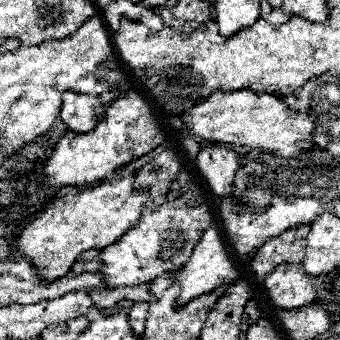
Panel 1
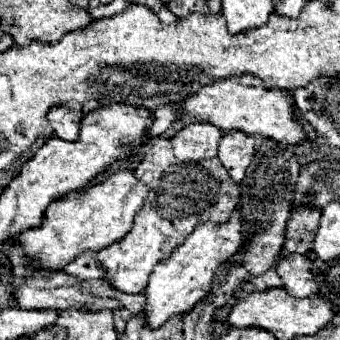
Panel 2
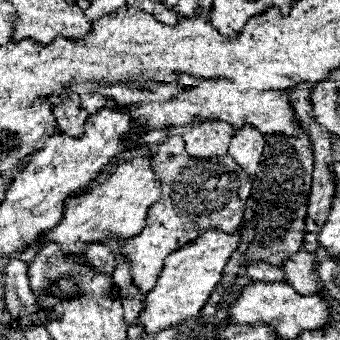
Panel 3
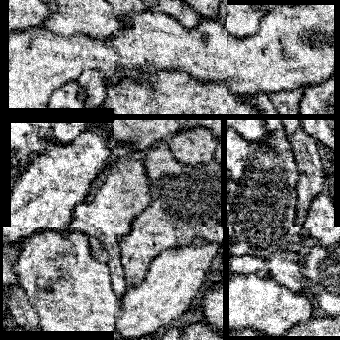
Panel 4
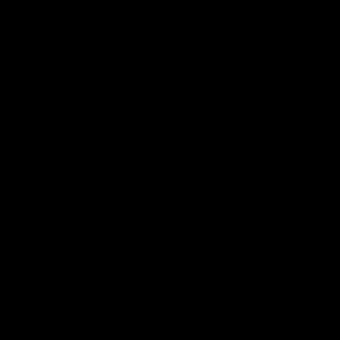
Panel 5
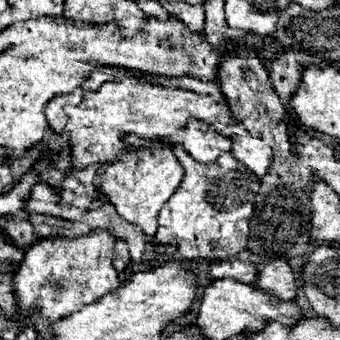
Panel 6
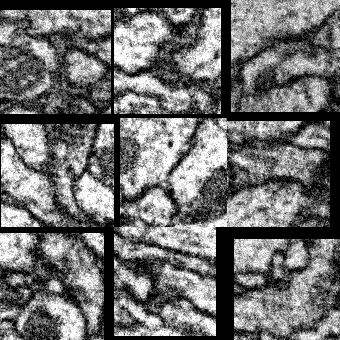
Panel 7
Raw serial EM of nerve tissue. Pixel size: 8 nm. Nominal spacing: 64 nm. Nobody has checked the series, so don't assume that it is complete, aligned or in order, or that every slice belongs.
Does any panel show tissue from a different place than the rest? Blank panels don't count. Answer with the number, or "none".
none

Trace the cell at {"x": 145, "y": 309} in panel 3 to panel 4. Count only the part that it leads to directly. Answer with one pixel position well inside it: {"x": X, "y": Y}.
{"x": 173, "y": 278}

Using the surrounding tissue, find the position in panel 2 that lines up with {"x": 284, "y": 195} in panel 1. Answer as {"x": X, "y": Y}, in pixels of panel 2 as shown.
{"x": 296, "y": 188}

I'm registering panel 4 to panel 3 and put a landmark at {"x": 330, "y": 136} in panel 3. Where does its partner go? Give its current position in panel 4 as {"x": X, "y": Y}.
{"x": 313, "y": 144}

